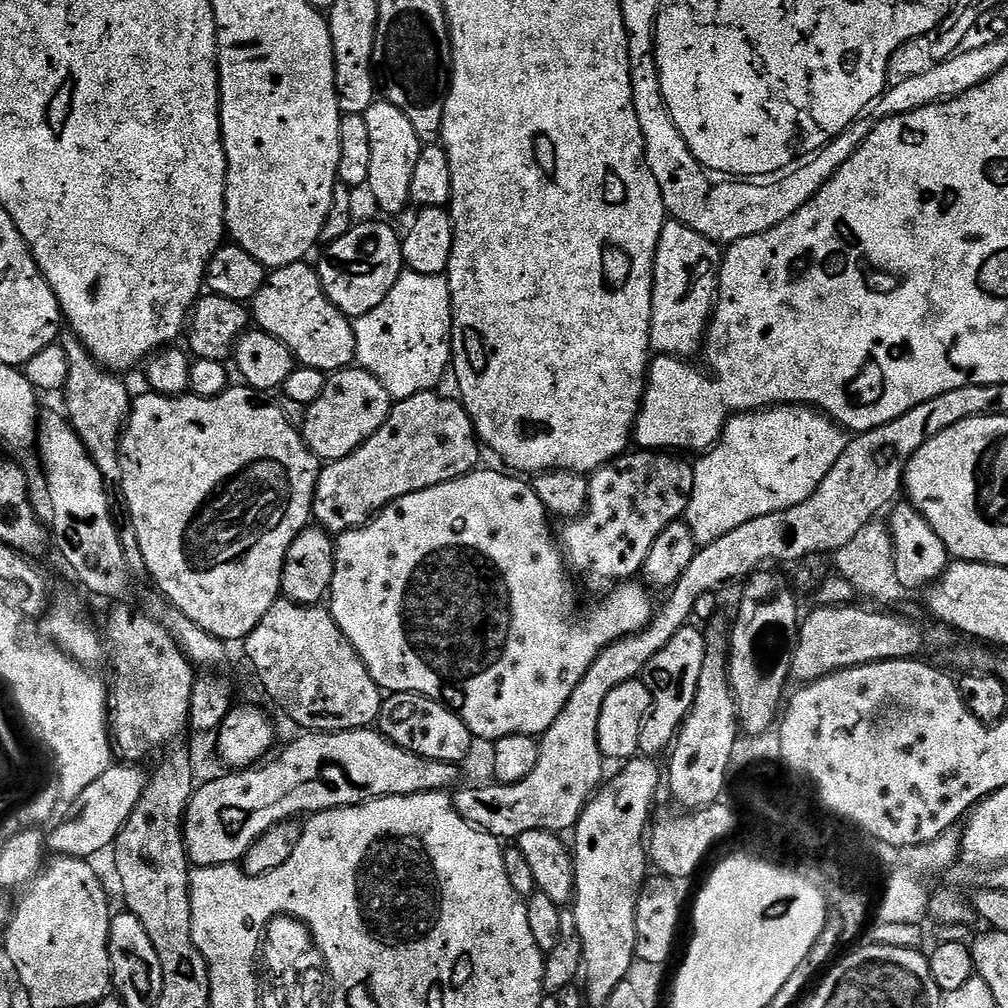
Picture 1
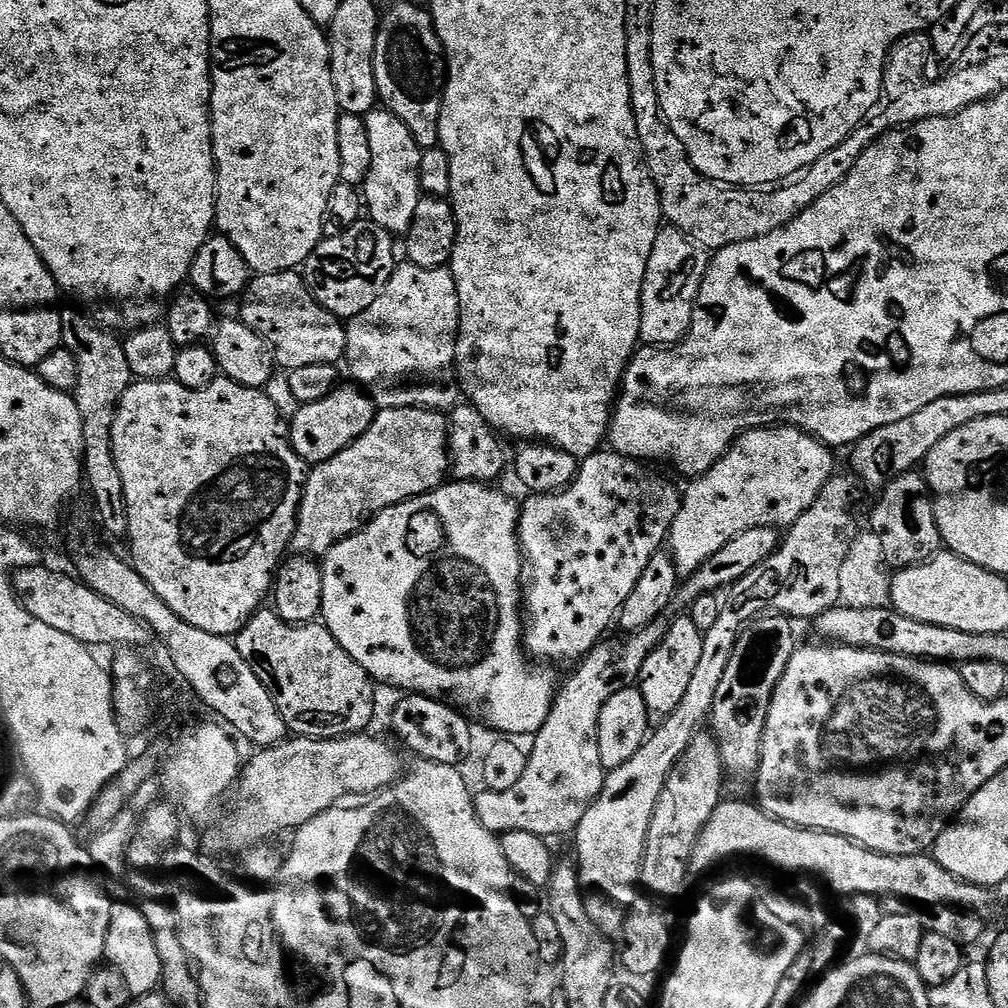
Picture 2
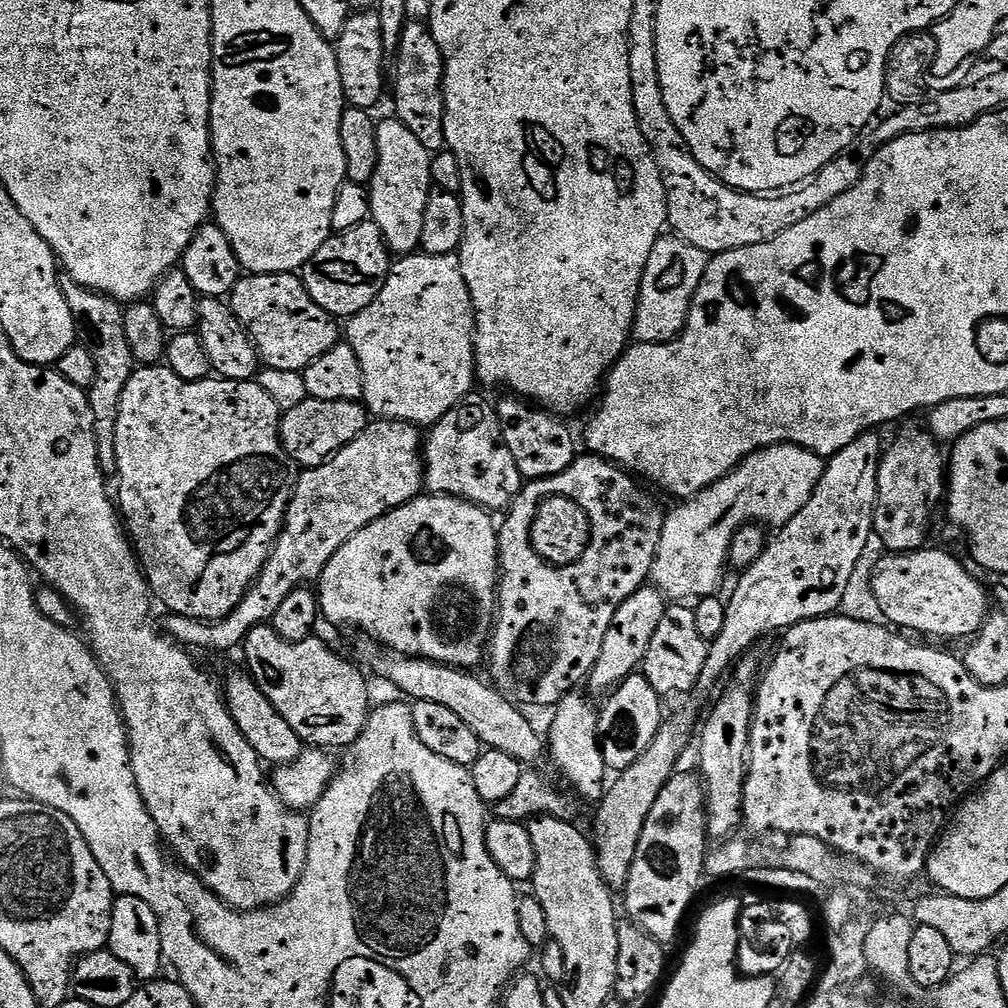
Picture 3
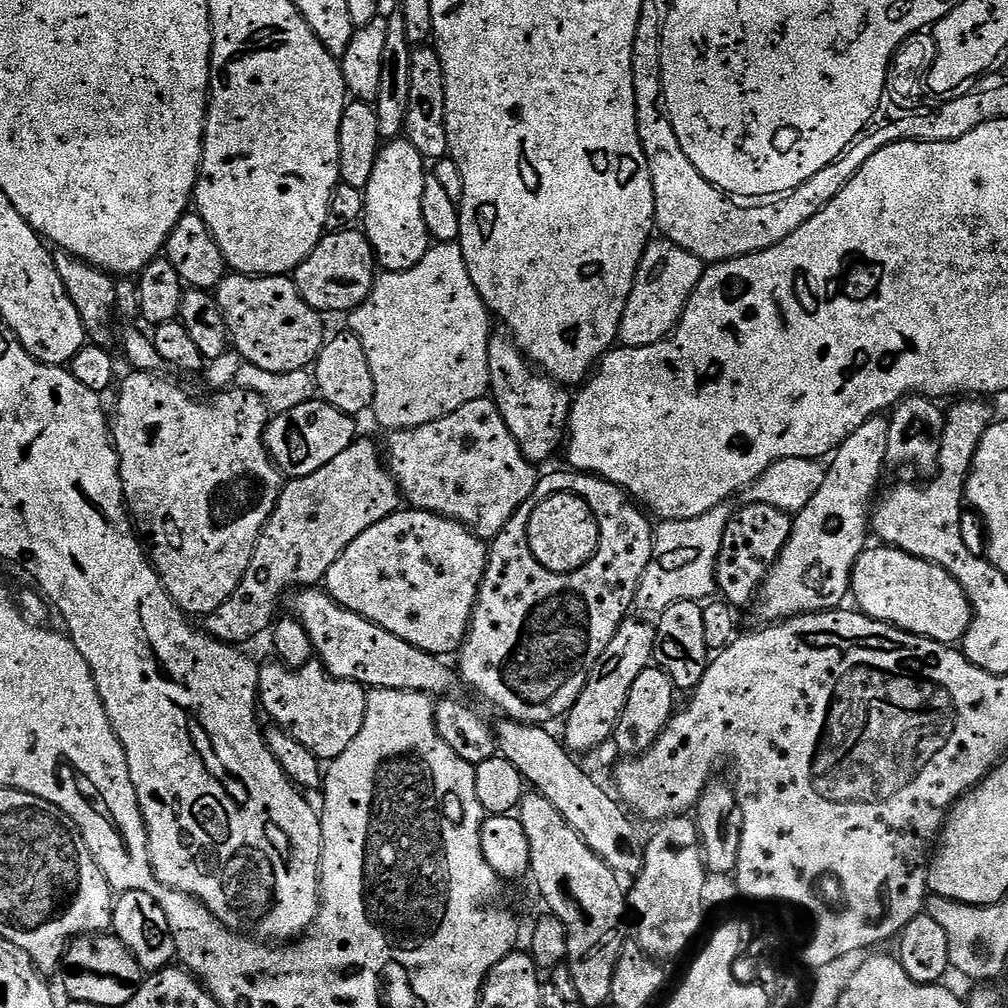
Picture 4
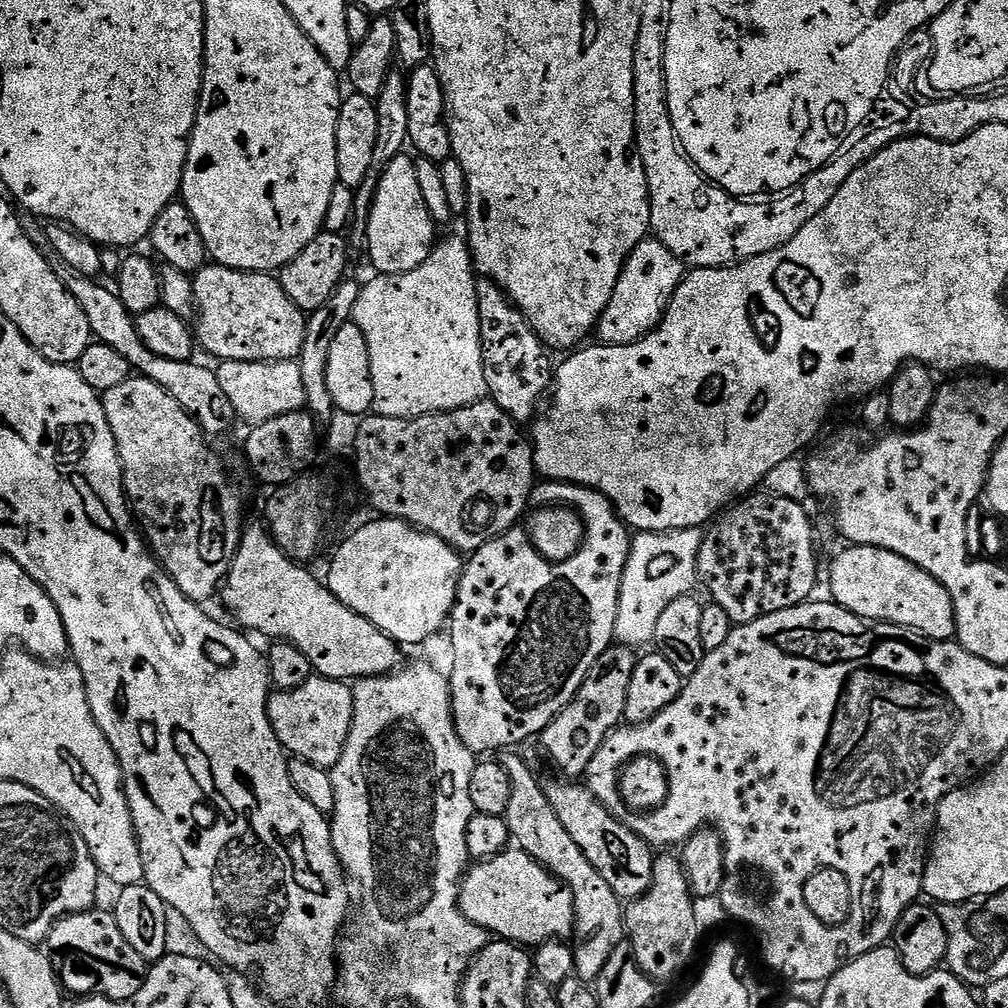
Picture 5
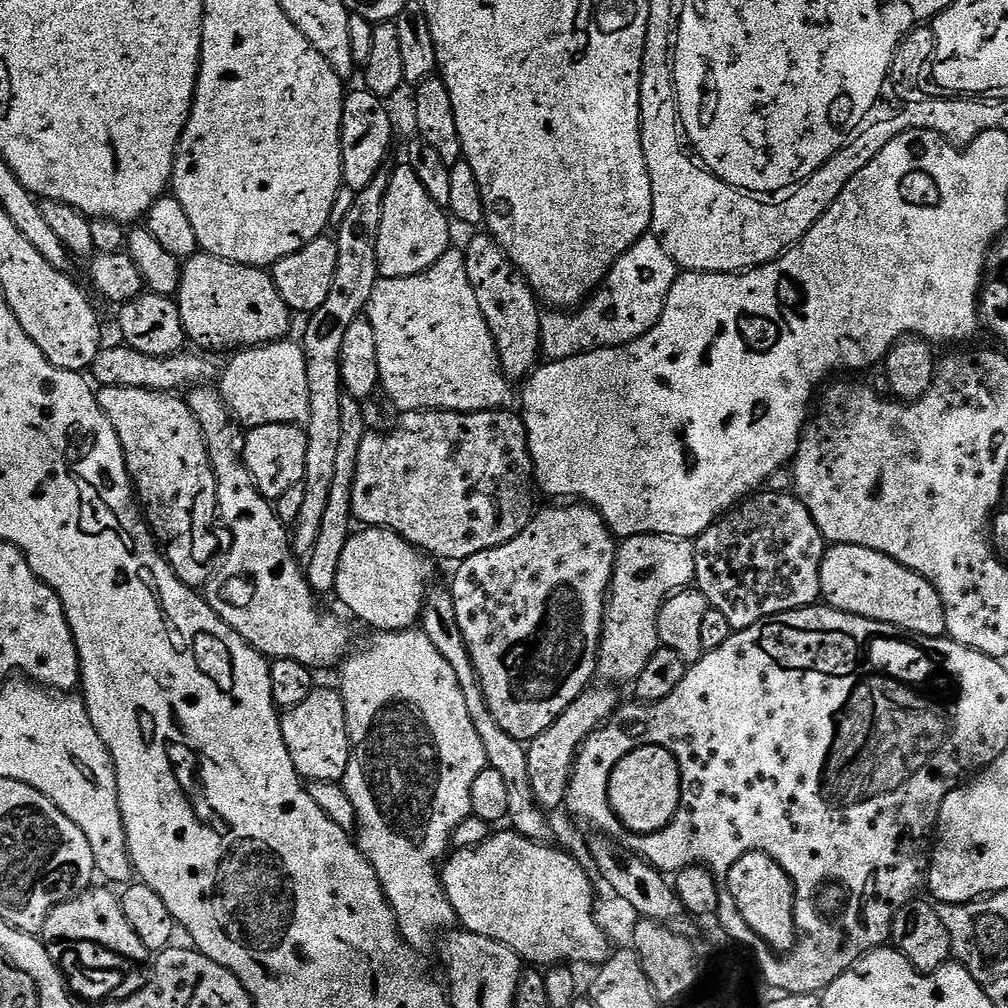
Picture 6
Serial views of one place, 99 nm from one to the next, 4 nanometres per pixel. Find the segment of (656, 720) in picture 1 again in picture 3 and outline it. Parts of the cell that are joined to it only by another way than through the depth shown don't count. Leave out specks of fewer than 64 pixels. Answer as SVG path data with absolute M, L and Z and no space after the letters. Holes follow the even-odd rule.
M680 602L665 607L662 622L658 622L658 630L654 630L654 638L650 638L650 646L644 655L642 674L661 698L676 696L679 692L691 693L702 674L702 666L706 666L709 641L698 634L693 609L684 607L688 606Z

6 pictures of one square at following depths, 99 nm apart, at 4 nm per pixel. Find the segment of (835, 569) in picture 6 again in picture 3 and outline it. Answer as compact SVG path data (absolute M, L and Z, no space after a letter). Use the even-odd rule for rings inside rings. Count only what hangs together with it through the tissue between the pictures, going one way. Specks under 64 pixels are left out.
M925 546L918 552L884 554L880 561L875 561L872 588L884 619L897 629L941 636L944 640L975 637L990 615L988 592L964 569L962 561L932 547Z

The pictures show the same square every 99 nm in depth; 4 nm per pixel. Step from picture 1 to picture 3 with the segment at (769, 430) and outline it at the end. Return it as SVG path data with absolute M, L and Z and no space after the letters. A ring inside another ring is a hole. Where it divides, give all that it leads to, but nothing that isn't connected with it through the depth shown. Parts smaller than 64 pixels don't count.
M775 444L769 448L759 448L718 482L714 482L696 496L689 496L683 502L677 503L680 505L664 517L658 550L654 554L652 563L651 583L658 591L663 592L665 597L676 602L687 601L687 596L703 598L717 595L716 587L724 576L730 542L737 530L749 522L755 522L761 526L788 524L790 518L794 518L794 514L798 514L798 510L802 510L806 502L810 502L824 473L825 463L825 457L814 454L797 444Z

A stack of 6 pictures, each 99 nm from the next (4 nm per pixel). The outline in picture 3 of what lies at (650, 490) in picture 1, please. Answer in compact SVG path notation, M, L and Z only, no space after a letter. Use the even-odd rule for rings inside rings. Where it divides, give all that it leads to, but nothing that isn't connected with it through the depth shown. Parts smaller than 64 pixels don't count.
M591 454L577 455L576 460L562 474L545 480L533 480L525 483L516 499L507 509L508 517L498 528L500 537L500 575L498 577L498 607L494 613L494 623L490 629L490 648L498 655L504 656L508 664L520 660L516 672L520 676L528 676L528 700L532 704L548 704L555 706L577 686L583 685L588 679L588 672L598 662L598 654L602 654L602 638L606 638L606 630L610 630L610 622L614 622L614 614L618 614L618 606L630 598L639 588L649 583L652 575L654 554L658 550L658 542L664 525L665 509L656 505L652 496L647 496L639 488L637 477L625 469L607 461L602 456Z

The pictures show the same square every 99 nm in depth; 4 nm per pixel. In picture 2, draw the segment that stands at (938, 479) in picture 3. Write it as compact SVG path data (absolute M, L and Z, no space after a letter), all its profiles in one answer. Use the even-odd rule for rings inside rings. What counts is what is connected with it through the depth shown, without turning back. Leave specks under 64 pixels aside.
M913 470L894 478L879 493L878 499L880 501L872 508L870 530L882 540L883 561L889 569L925 564L941 551L942 541L934 518L932 493L928 490L928 480L923 471Z

